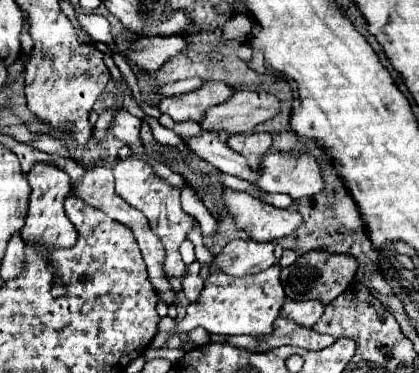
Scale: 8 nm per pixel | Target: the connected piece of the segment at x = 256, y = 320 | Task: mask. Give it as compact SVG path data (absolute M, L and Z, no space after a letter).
M195 224L188 239L195 244L195 254L197 254L197 262L203 266L209 266L209 278L205 280L205 288L201 292L201 296L197 298L197 302L189 304L187 308L187 316L183 318L185 324L189 322L189 326L185 326L185 330L193 330L197 326L207 328L211 334L225 334L225 336L265 336L273 332L273 322L279 316L281 304L285 301L285 292L282 282L279 282L279 272L281 267L277 265L271 266L265 272L259 274L251 274L251 276L227 276L221 270L217 270L213 266L215 254L211 254L211 250L203 244L203 236L201 236L200 227Z

